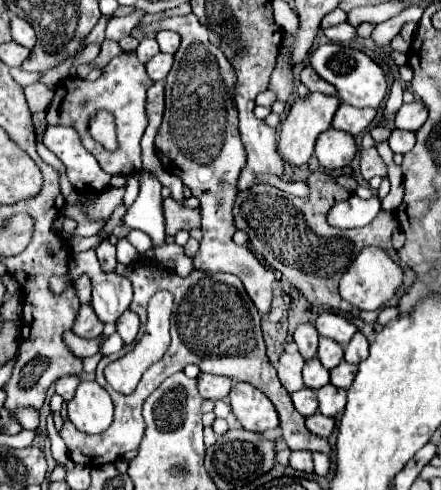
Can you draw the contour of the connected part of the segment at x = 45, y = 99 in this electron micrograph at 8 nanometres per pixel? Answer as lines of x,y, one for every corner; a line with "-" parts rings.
31,84
25,88
25,96
29,96
29,110
31,112
43,112
53,98
53,88
45,84

